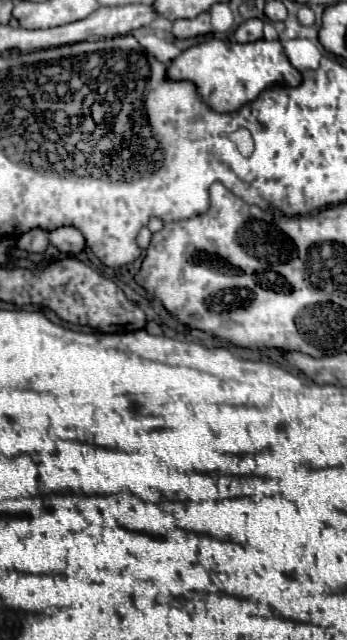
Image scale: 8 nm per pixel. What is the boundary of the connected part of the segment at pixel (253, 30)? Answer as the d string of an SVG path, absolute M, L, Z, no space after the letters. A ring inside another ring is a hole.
M248 19L248 21L244 21L244 23L236 29L234 37L236 37L238 43L258 41L258 39L262 39L262 27L264 27L264 23L262 23L260 19Z

